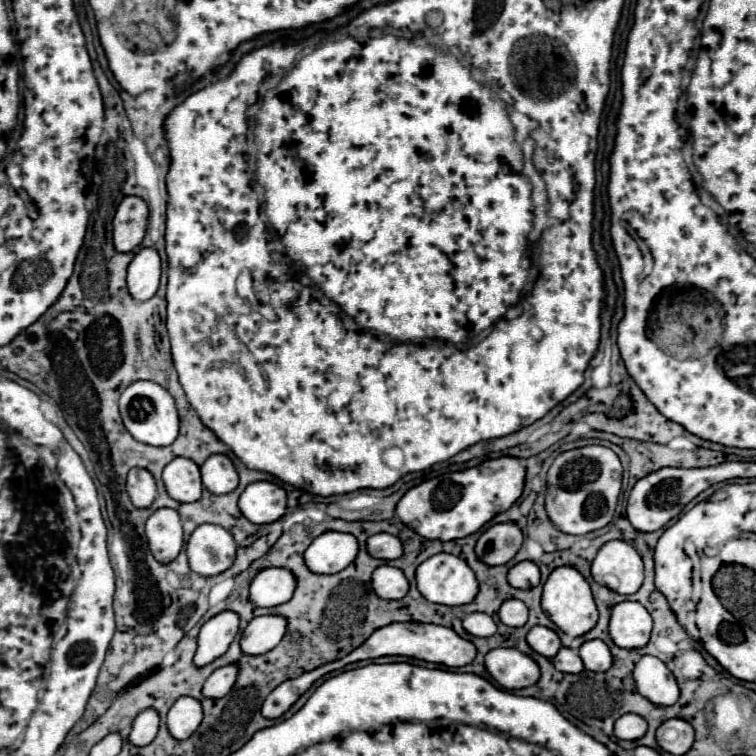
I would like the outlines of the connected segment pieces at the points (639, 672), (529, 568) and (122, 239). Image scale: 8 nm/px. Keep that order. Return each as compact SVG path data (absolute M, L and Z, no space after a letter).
M643 656L633 670L635 686L641 696L659 706L671 706L679 698L679 686L667 666L655 656Z
M519 562L509 570L509 584L513 588L533 588L539 584L539 568L535 562Z
M127 196L119 204L113 218L113 244L117 252L133 252L139 248L149 224L149 208L143 198Z

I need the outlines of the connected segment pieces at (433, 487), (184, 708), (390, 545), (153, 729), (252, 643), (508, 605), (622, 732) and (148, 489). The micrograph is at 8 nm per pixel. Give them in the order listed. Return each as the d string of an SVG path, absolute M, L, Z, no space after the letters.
M499 456L479 466L447 472L443 478L429 478L403 494L397 502L397 518L423 538L457 540L483 528L495 514L505 512L523 494L525 466L515 456Z
M183 696L169 710L167 728L173 738L185 740L197 730L201 720L203 720L203 706L199 706L199 700L191 696Z
M375 534L367 540L367 552L373 558L381 558L381 560L397 560L403 554L403 546L401 540L393 534Z
M143 710L135 718L129 740L135 746L147 746L157 736L157 730L159 730L159 714L155 714L155 710Z
M257 616L249 622L241 636L243 654L265 654L273 650L287 630L287 618L283 616Z
M507 600L499 608L499 618L507 626L523 626L527 622L527 606L521 600Z
M623 714L615 722L615 736L619 740L637 740L647 732L647 722L645 718L637 714Z
M131 468L127 476L127 492L137 508L149 508L157 496L155 478L151 478L149 470Z

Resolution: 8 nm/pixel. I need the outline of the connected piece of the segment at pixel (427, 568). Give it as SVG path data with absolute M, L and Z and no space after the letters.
M441 552L419 564L417 588L429 602L461 606L477 596L479 582L463 558Z

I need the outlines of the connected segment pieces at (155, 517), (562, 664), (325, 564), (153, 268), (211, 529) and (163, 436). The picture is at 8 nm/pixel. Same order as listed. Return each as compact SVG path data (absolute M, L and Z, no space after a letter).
M171 508L155 510L147 520L145 532L149 548L159 562L167 564L173 558L177 558L179 550L183 548L183 528L177 510Z
M561 648L557 652L557 656L553 658L553 666L567 674L579 674L583 670L583 662L581 662L579 654L571 648Z
M325 532L317 536L305 552L305 564L317 574L335 574L347 568L359 552L359 542L353 534Z
M153 248L137 250L129 264L129 292L135 300L143 302L155 296L161 278L161 258Z
M201 524L187 542L189 566L201 576L225 572L235 560L237 544L233 536L217 524Z
M139 380L139 382L133 382L131 386L127 386L119 398L119 410L121 410L121 418L123 418L123 424L129 430L129 434L143 444L169 446L177 438L179 416L177 416L175 400L163 386L159 386L155 382Z

